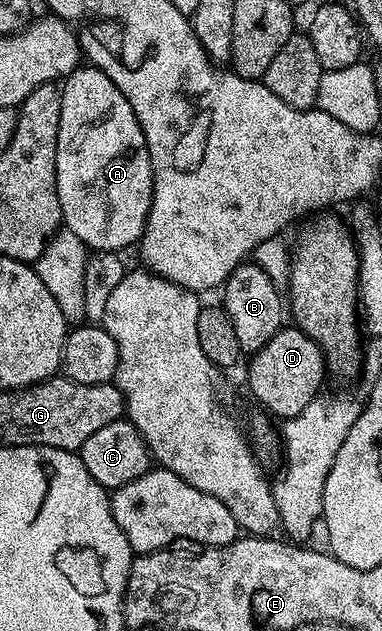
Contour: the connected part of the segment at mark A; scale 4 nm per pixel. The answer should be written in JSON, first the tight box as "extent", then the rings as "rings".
{"extent":[57,65,153,252],"rings":[[[80,65],[68,74],[61,82],[61,124],[57,128],[57,200],[61,204],[62,225],[86,244],[88,251],[116,251],[123,252],[126,246],[134,247],[143,234],[143,229],[149,216],[151,197],[153,196],[153,168],[149,160],[149,148],[145,144],[145,136],[141,132],[141,124],[137,124],[137,116],[133,116],[133,108],[129,108],[129,100],[121,96],[121,88],[105,76],[96,66]]]}

